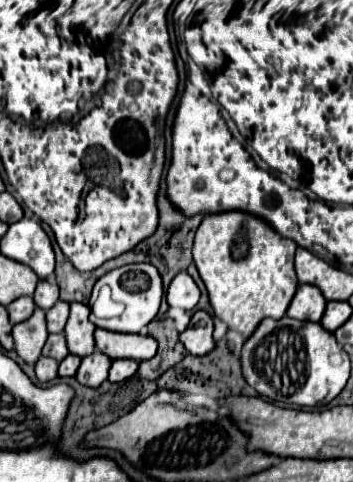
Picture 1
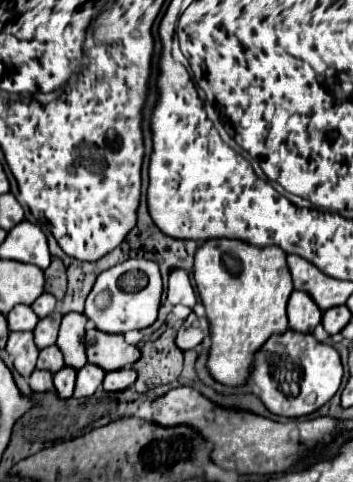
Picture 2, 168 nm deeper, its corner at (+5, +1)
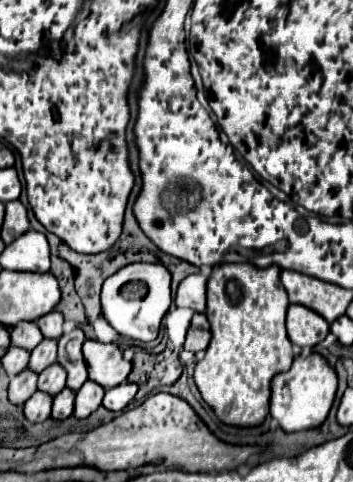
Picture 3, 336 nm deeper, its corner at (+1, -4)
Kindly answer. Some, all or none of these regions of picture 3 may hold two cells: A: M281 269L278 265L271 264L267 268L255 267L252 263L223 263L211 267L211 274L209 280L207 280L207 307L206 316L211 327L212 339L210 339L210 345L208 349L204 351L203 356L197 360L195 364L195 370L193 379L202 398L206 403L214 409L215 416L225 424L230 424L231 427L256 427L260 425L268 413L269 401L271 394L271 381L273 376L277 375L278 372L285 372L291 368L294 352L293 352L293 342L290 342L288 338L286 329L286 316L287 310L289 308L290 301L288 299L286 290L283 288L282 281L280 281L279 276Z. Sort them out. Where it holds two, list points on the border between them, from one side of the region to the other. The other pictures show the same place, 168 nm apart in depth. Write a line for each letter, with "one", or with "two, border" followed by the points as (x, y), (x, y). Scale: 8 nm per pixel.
A: one

